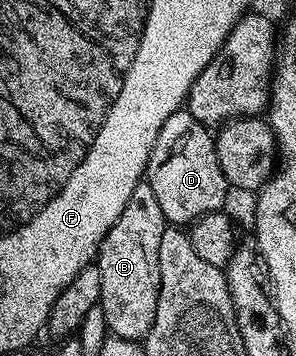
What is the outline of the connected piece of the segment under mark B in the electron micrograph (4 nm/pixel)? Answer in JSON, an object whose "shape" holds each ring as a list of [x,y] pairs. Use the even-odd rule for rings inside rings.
{"shape":[[[147,181],[134,189],[122,217],[114,221],[110,233],[100,242],[94,265],[102,273],[102,293],[98,306],[106,317],[109,332],[123,339],[143,340],[154,325],[160,292],[160,266],[158,241],[162,237],[166,220],[158,206],[158,197]]]}

